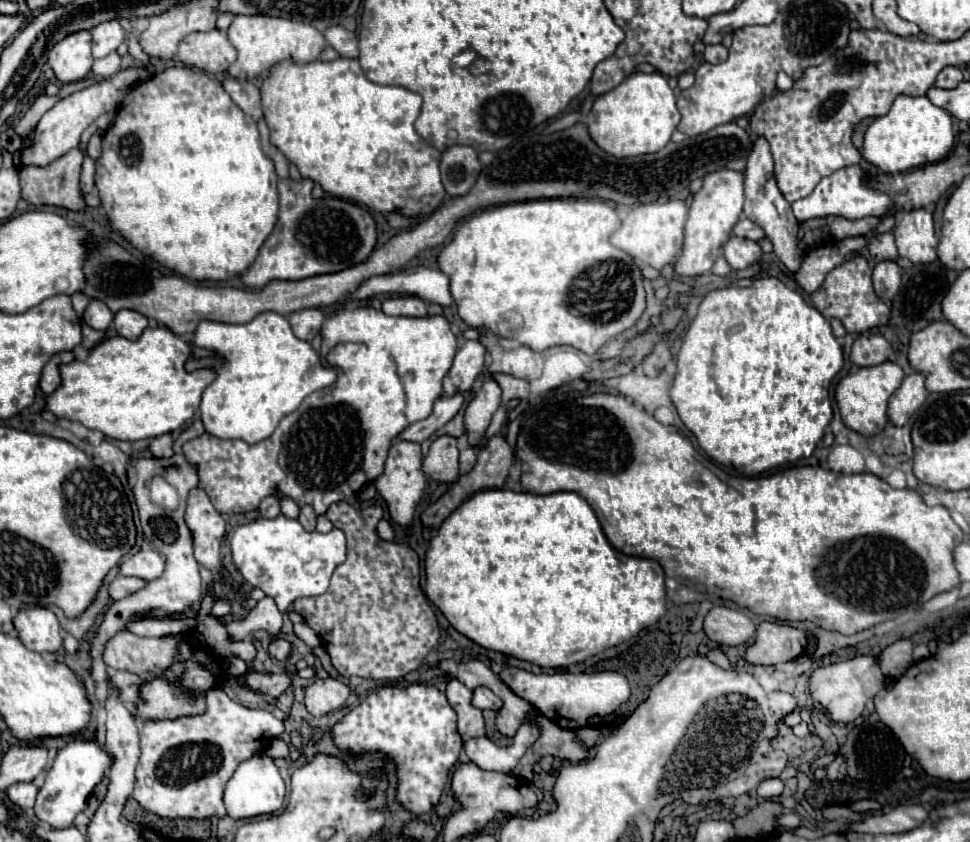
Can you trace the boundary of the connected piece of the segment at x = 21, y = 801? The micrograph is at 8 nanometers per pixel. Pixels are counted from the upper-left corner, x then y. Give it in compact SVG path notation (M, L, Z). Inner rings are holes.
M14 783L12 787L6 789L6 799L12 805L20 807L22 811L30 811L34 807L36 793L38 793L38 787L34 783Z

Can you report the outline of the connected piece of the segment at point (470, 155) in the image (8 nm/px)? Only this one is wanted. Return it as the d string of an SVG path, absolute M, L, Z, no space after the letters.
M454 145L442 153L440 161L442 183L448 195L458 197L466 195L474 185L476 177L480 175L480 161L478 153L472 147Z

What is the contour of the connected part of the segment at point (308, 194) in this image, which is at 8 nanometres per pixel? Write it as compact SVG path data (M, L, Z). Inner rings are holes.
M280 179L278 181L278 195L280 195L278 221L276 221L276 227L270 233L270 237L260 247L260 253L258 253L256 261L242 275L244 287L260 289L274 279L300 281L300 279L306 279L306 277L312 277L312 275L328 275L328 273L344 271L348 267L364 263L370 257L370 253L376 245L376 223L374 223L372 215L366 209L358 207L356 203L342 201L338 197L324 195L320 199L314 199L312 189L314 189L312 179L302 179L302 181Z

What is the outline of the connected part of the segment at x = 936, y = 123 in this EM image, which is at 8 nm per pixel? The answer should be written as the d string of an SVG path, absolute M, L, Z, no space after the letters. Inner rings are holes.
M898 95L890 111L882 117L876 117L870 123L864 135L862 155L868 163L872 163L884 173L892 171L898 173L944 159L952 149L952 143L954 143L952 117L944 109L936 107L928 97Z

